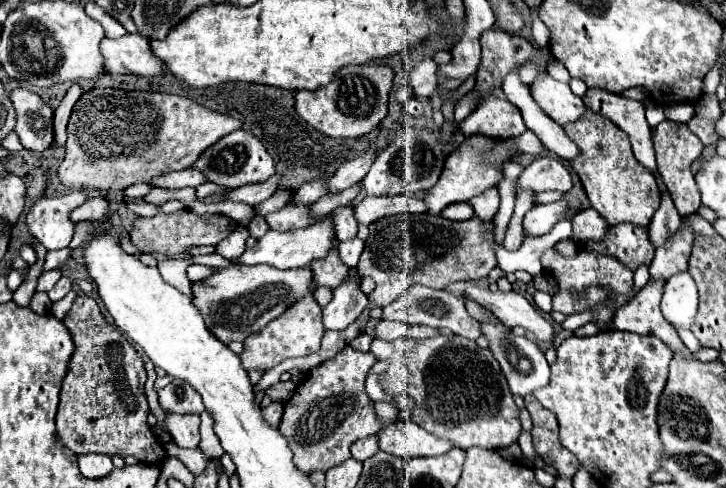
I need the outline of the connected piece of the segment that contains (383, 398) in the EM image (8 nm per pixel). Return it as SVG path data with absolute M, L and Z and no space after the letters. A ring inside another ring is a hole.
M376 376L366 378L366 394L372 402L390 402L392 400L392 396L388 396L388 394L384 394L384 390L380 390Z

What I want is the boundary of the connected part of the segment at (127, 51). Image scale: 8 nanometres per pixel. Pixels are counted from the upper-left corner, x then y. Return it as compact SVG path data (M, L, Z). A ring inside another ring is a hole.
M124 34L122 38L102 38L100 52L104 56L104 70L118 74L156 76L164 72L160 60L154 58L148 38L142 34Z

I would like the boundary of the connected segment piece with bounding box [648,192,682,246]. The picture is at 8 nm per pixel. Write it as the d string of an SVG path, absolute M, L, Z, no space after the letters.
M662 194L662 202L660 202L660 208L656 210L650 226L648 226L648 232L650 232L650 242L654 246L660 246L660 242L664 242L664 238L670 238L678 226L680 226L682 218L680 214L674 210L674 204L670 200L670 194Z

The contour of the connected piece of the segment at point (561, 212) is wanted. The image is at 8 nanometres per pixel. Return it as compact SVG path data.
M566 200L550 202L550 204L538 204L524 216L524 232L530 236L542 236L550 232L556 222L564 220L570 212L570 206Z

